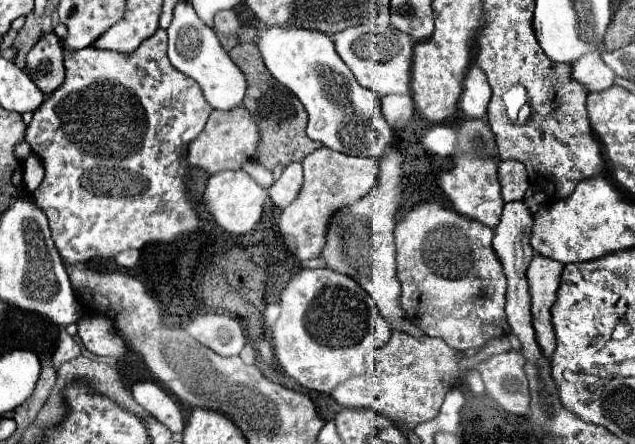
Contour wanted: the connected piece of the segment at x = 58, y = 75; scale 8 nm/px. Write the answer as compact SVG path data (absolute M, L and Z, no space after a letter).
M56 33L42 35L26 57L26 71L42 93L52 93L64 83L62 43Z

